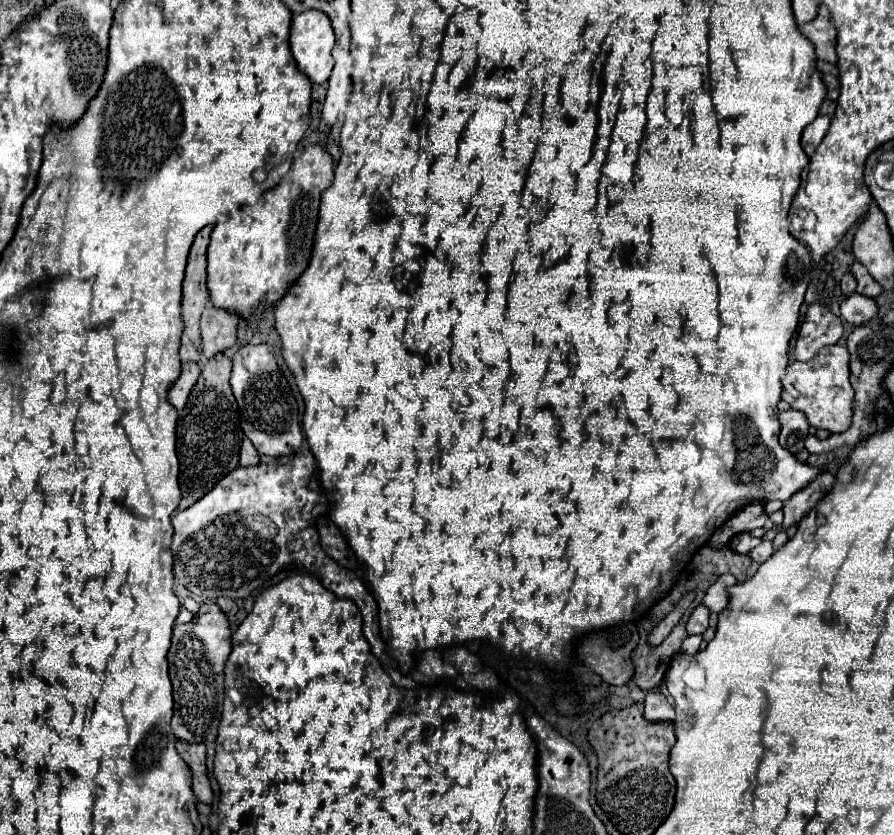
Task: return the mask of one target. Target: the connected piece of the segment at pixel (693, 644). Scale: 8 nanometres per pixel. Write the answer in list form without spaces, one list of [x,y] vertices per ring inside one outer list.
[[[688,636],[684,642],[682,642],[682,652],[684,654],[696,654],[700,650],[700,644],[702,644],[702,636]]]

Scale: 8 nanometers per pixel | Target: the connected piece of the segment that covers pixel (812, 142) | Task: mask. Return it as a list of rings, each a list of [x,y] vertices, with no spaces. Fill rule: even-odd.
[[[818,116],[812,124],[808,124],[804,128],[804,134],[802,134],[802,148],[804,152],[810,156],[814,152],[814,148],[822,142],[826,130],[830,126],[830,116]]]

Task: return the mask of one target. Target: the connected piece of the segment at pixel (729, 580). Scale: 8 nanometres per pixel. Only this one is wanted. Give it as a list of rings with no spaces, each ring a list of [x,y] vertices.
[[[722,574],[722,576],[708,588],[702,604],[708,606],[708,608],[710,608],[712,612],[716,612],[716,614],[722,612],[722,610],[728,608],[728,604],[730,604],[728,588],[734,586],[734,584],[736,584],[736,580],[734,580],[732,574]]]

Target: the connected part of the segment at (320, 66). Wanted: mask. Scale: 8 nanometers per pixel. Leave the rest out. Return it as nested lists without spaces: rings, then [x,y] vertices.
[[[306,10],[300,12],[292,18],[290,26],[290,50],[294,60],[298,62],[300,72],[304,72],[314,84],[324,84],[330,78],[334,58],[332,58],[332,48],[334,48],[334,32],[330,26],[330,20],[324,12],[318,10]]]

